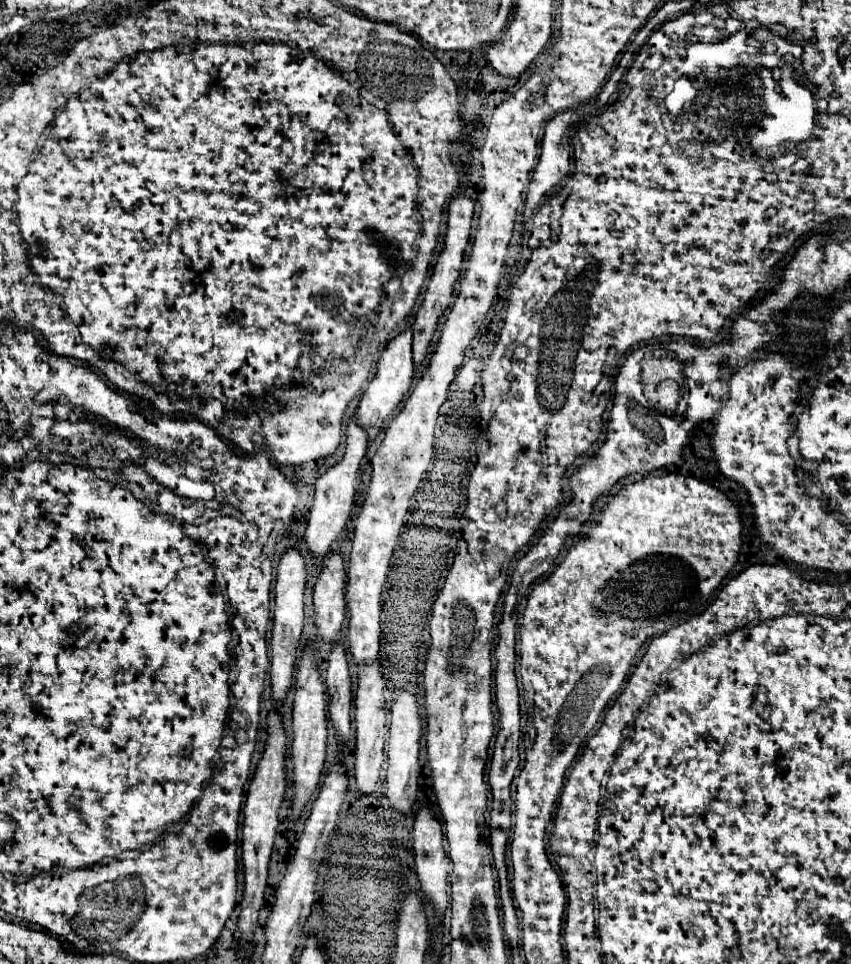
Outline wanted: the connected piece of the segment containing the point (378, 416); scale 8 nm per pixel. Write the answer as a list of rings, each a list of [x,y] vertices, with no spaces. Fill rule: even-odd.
[[[406,328],[394,340],[388,342],[384,354],[378,360],[376,376],[372,378],[372,382],[370,382],[368,390],[364,392],[364,396],[360,400],[360,406],[358,406],[360,424],[368,432],[370,440],[374,440],[378,436],[378,432],[382,430],[384,420],[388,420],[392,416],[392,412],[400,404],[402,396],[410,390],[412,376],[414,376],[414,364],[412,364],[412,328]]]

